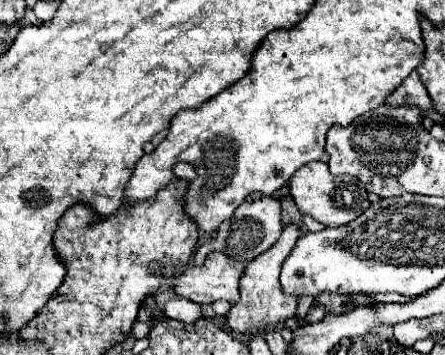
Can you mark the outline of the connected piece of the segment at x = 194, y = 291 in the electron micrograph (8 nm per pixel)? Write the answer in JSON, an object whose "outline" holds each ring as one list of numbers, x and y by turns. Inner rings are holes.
{"outline":[[211,252,205,266,191,266,181,276,173,278,173,288,177,296,199,304,213,304,215,300,235,304,241,296,239,282,243,272,245,264,239,260,233,260,221,252]]}

